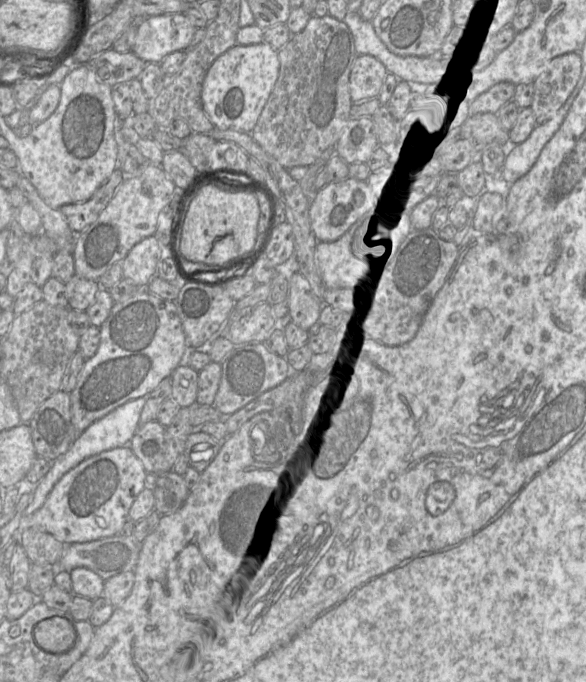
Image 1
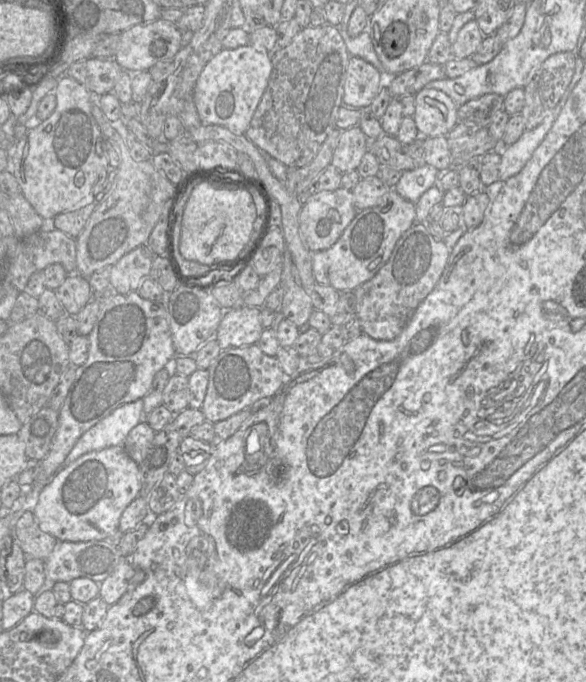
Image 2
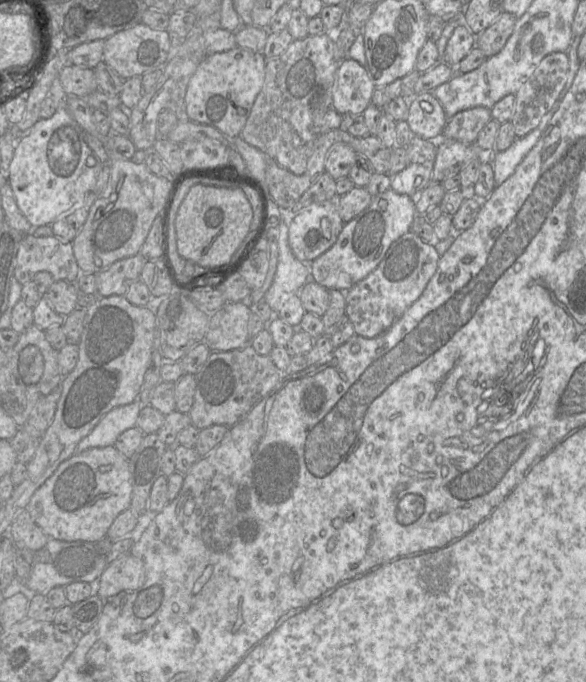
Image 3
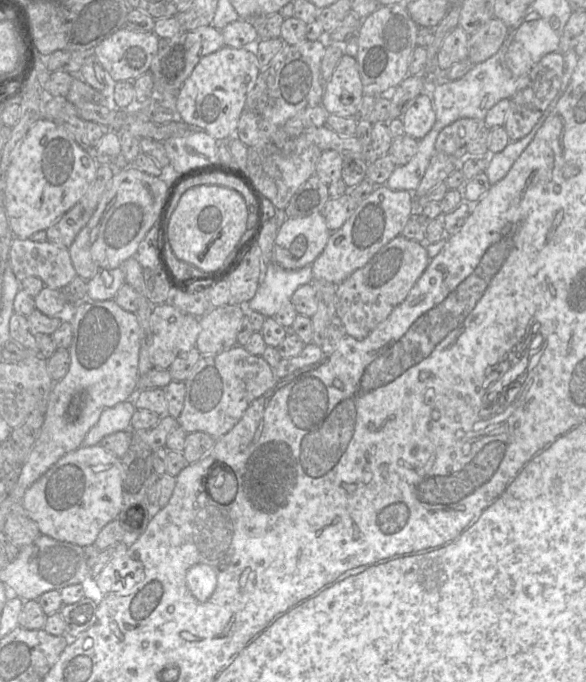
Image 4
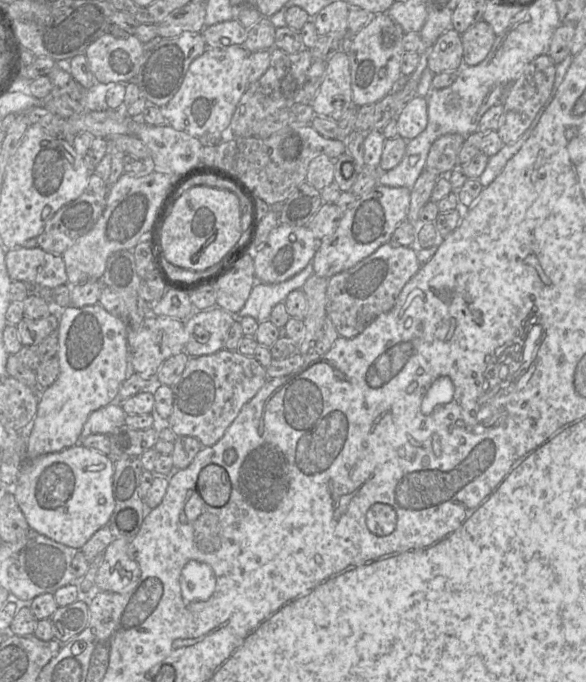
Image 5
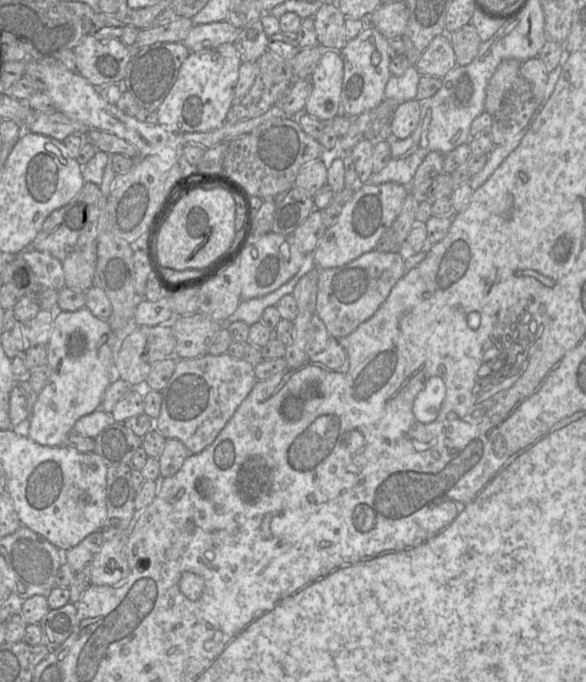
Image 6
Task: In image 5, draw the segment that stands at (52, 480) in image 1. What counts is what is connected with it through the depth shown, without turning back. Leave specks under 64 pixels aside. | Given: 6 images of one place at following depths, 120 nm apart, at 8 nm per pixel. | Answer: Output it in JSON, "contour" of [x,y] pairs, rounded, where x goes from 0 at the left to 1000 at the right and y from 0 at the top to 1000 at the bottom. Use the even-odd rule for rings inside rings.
{"contour":[[[191,589],[154,607],[137,636],[137,648],[159,636],[186,638],[213,622],[208,589]]]}

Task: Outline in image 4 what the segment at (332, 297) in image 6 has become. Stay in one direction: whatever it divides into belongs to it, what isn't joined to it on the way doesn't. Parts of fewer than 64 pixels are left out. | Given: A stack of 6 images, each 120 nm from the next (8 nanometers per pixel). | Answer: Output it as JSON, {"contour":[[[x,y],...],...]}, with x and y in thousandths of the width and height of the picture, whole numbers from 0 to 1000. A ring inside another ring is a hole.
{"contour":[[[679,345],[652,362],[618,393],[573,419],[573,459],[594,493],[621,497],[691,440],[734,384],[727,367],[729,358],[729,355],[712,355]]]}

